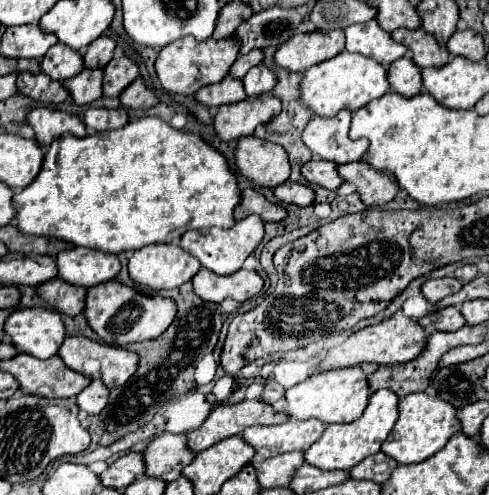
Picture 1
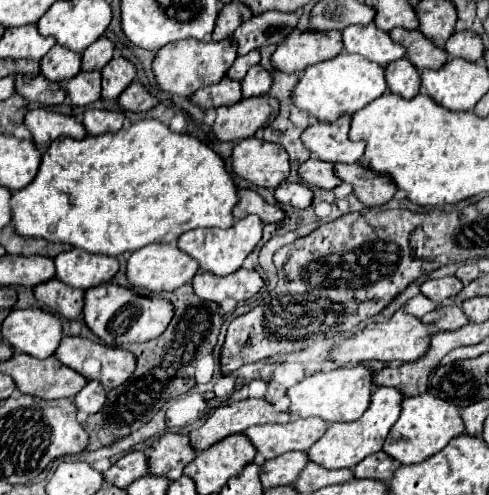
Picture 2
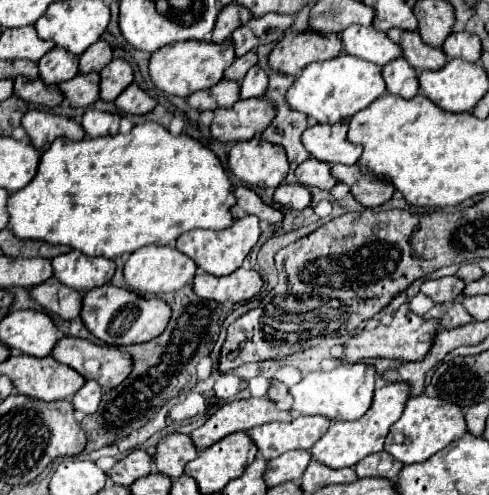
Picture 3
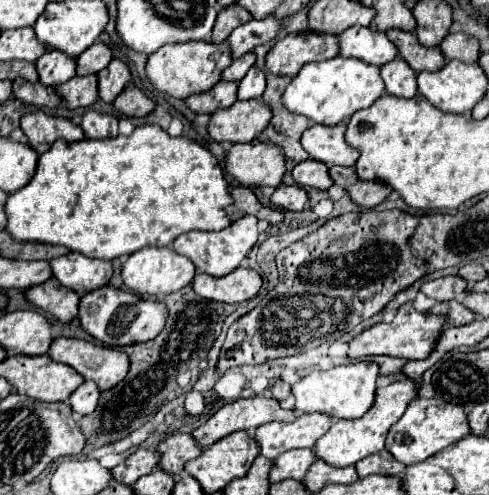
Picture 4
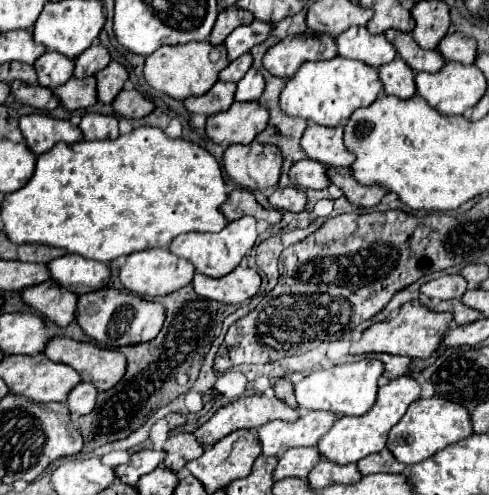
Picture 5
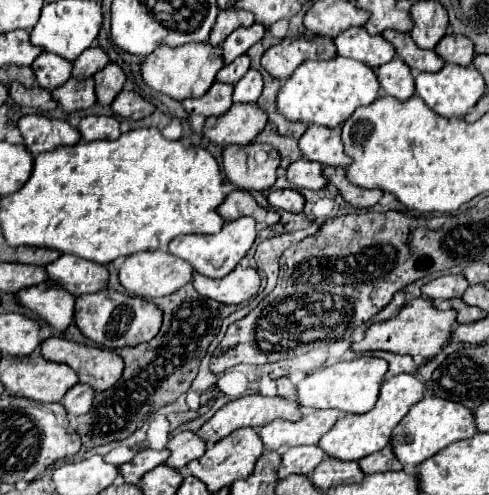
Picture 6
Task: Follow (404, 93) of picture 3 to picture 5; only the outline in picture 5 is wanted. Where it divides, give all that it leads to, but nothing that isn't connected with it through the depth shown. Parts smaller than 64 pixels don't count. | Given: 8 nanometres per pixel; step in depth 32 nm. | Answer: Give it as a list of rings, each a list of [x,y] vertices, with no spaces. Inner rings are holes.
[[[396,56],[396,60],[380,66],[378,74],[380,74],[380,80],[382,80],[386,94],[392,94],[400,100],[414,96],[414,92],[416,92],[414,74],[400,56]]]

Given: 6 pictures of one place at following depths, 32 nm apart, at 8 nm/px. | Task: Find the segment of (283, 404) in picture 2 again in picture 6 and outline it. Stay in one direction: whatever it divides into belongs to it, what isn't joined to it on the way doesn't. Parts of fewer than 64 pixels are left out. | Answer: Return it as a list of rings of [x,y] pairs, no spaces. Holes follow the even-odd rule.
[[[278,378],[278,396],[282,396],[282,398],[296,396],[296,386],[290,382],[290,378]]]

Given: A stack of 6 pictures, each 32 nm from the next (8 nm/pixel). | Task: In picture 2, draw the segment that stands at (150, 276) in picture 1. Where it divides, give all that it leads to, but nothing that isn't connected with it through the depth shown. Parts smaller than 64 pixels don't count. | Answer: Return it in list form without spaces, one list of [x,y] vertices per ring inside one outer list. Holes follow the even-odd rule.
[[[152,244],[152,246],[144,246],[136,252],[132,252],[132,256],[128,258],[126,264],[126,278],[134,288],[142,288],[154,294],[160,292],[172,292],[184,284],[188,284],[194,274],[198,270],[198,262],[190,256],[186,256],[186,252],[178,250],[172,244]]]

